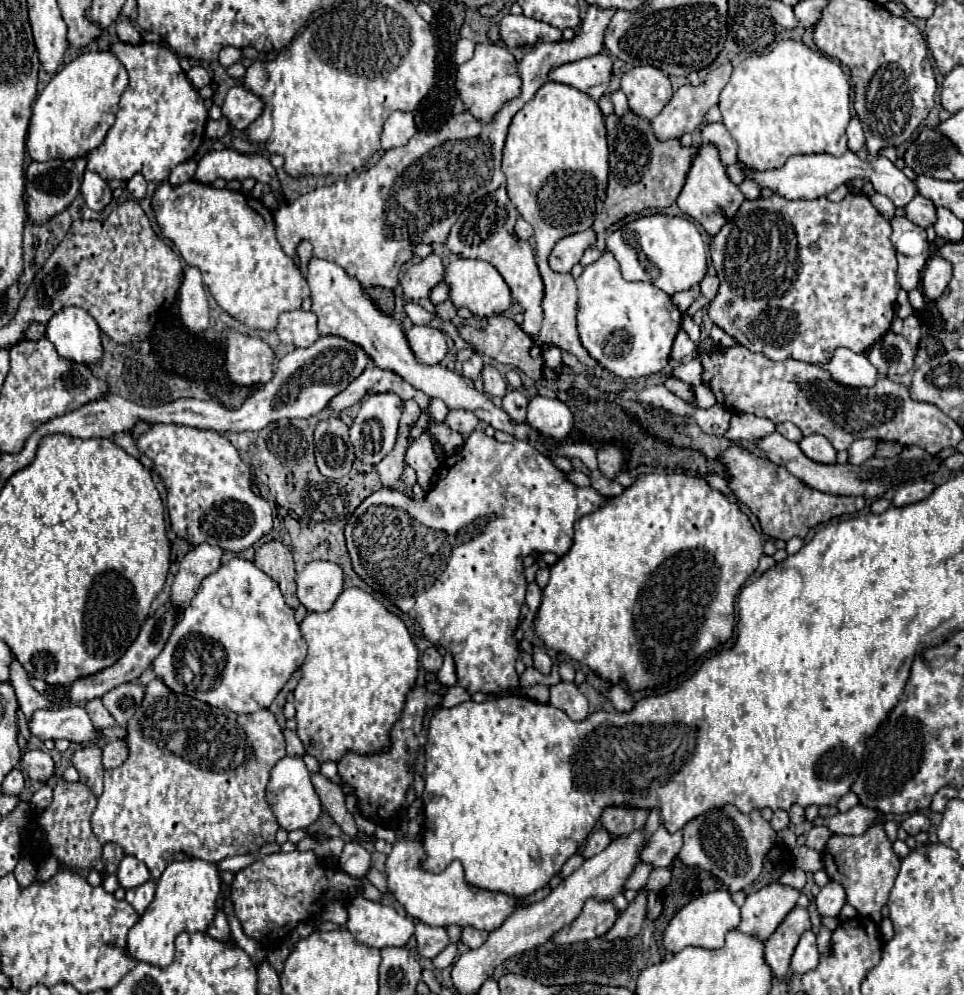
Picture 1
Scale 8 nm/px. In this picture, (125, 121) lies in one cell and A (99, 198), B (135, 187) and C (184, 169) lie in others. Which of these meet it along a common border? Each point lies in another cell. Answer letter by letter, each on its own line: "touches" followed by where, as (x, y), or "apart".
A: touches (99, 175)
B: touches (142, 175)
C: touches (176, 166)

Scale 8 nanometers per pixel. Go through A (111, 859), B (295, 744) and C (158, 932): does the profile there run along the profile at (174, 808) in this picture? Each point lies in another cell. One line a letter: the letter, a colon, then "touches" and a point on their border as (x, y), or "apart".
A: touches (116, 844)
B: touches (284, 743)
C: touches (203, 860)

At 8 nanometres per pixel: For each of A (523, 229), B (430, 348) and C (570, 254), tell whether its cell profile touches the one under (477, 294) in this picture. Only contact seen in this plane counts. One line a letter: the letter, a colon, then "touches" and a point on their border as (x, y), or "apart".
A: apart
B: apart
C: apart

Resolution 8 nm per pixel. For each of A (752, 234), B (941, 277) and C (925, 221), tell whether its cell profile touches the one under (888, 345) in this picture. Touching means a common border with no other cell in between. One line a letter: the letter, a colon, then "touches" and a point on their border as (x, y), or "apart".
A: touches (877, 341)
B: apart
C: apart

